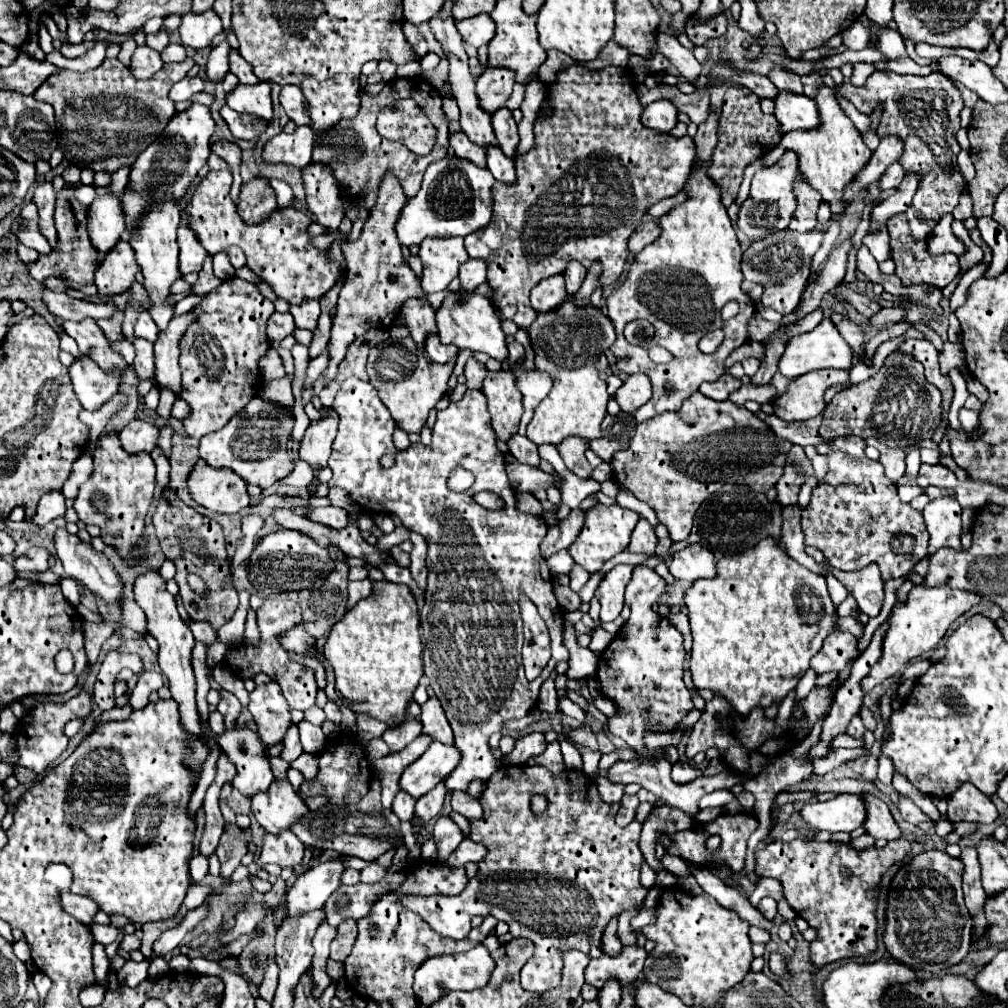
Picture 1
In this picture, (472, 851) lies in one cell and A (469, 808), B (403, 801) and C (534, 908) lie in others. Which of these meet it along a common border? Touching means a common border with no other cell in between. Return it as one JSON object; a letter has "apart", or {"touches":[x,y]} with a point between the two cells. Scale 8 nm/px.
{"A":"apart","B":"apart","C":{"touches":[482,844]}}

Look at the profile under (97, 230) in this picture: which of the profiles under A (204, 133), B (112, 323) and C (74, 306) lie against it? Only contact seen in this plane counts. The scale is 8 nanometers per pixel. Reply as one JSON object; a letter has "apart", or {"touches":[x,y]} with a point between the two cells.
{"A":{"touches":[123,212]},"B":"apart","C":"apart"}

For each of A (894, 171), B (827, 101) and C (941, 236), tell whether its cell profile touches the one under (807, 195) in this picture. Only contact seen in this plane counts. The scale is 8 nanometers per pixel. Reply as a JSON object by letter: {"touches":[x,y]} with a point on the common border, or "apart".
{"A":"apart","B":{"touches":[812,187]},"C":"apart"}

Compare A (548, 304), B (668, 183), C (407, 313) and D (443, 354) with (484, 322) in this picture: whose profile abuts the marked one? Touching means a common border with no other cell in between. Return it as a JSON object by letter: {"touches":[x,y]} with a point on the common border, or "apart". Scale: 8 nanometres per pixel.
{"A":"apart","B":{"touches":[493,304]},"C":{"touches":[435,322]},"D":{"touches":[446,344]}}

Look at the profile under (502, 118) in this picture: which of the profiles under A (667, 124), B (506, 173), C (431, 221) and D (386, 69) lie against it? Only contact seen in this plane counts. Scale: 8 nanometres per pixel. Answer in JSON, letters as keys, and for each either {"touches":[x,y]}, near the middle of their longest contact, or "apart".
{"A":"apart","B":{"touches":[504,153]},"C":"apart","D":"apart"}

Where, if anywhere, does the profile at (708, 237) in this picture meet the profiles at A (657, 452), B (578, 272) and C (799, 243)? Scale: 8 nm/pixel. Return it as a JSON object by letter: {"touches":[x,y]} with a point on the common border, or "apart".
{"A":{"touches":[669,411]},"B":"apart","C":{"touches":[740,267]}}

